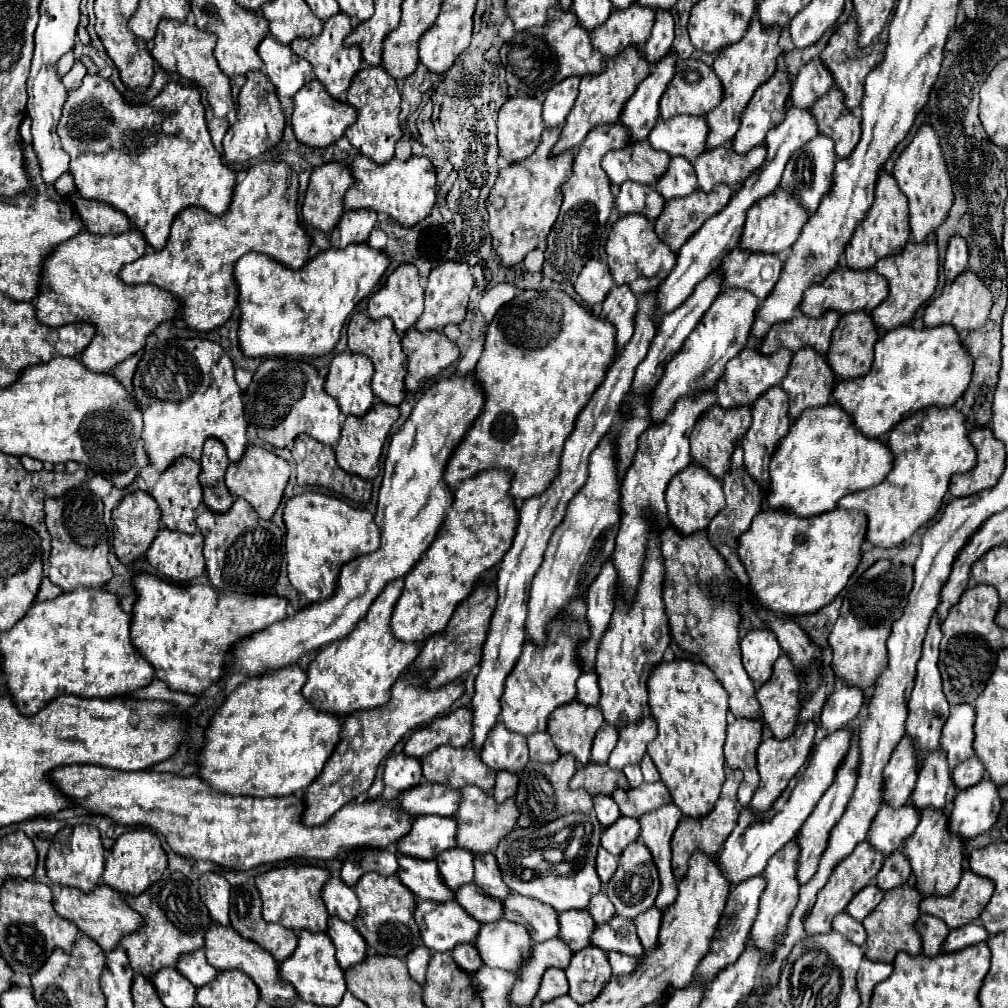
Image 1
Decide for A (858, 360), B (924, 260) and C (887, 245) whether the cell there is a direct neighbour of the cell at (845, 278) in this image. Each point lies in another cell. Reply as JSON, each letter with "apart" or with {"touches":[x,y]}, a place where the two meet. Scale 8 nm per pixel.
{"A":{"touches":[856,310]},"B":{"touches":[887,286]},"C":{"touches":[859,270]}}

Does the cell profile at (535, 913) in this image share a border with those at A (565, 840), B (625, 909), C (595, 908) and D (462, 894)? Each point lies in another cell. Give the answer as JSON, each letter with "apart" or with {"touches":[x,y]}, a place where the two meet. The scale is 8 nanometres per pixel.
{"A":{"touches":[536,899]},"B":"apart","C":"apart","D":{"touches":[502,908]}}

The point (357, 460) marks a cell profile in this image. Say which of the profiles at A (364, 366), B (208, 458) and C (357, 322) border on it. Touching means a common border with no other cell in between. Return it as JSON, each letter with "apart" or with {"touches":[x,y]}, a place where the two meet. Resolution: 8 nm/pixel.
{"A":{"touches":[364,414]},"B":"apart","C":{"touches":[387,403]}}

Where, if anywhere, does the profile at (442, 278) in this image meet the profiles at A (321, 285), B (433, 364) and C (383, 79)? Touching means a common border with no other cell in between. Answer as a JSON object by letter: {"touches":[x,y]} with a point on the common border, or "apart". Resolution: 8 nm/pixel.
{"A":"apart","B":{"touches":[427,330]},"C":"apart"}

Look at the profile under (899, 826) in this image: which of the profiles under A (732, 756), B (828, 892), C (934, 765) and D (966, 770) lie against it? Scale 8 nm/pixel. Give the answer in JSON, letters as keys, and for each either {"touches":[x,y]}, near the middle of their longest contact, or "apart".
{"A":"apart","B":{"touches":[874,848]},"C":{"touches":[913,806]},"D":"apart"}

